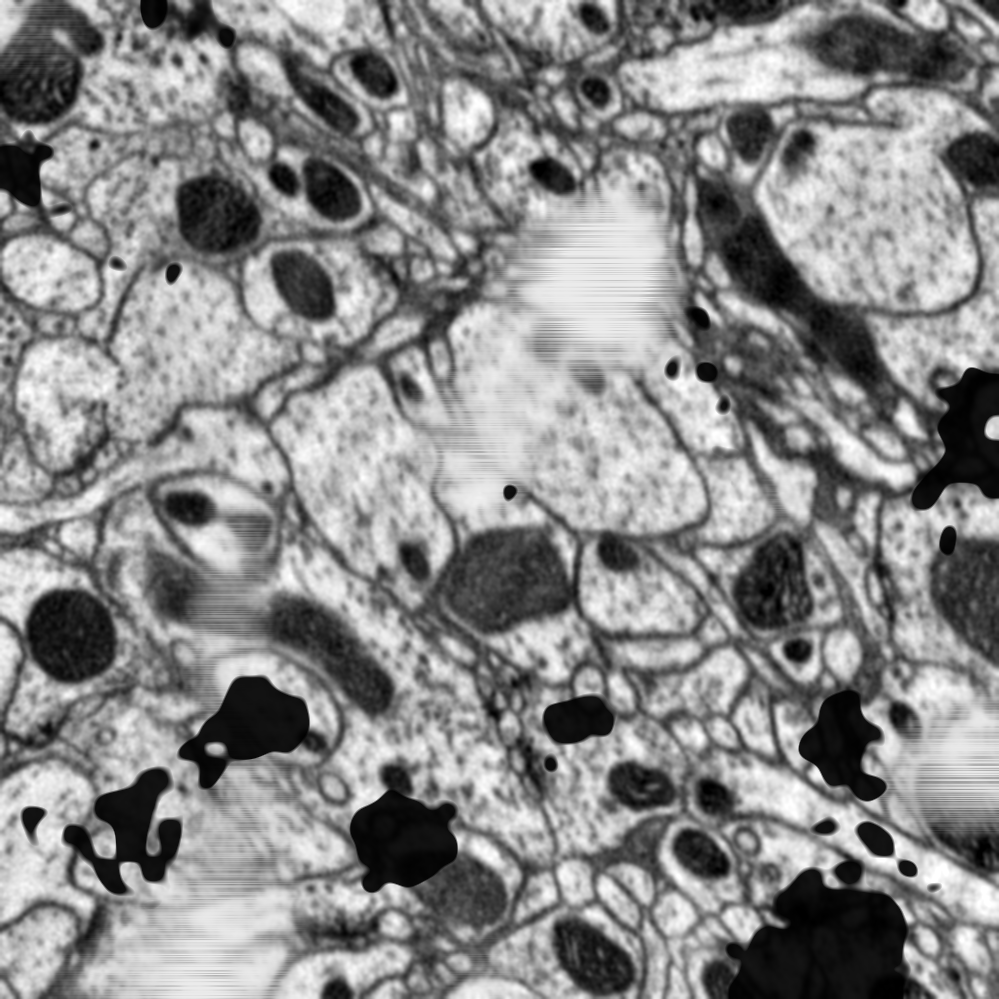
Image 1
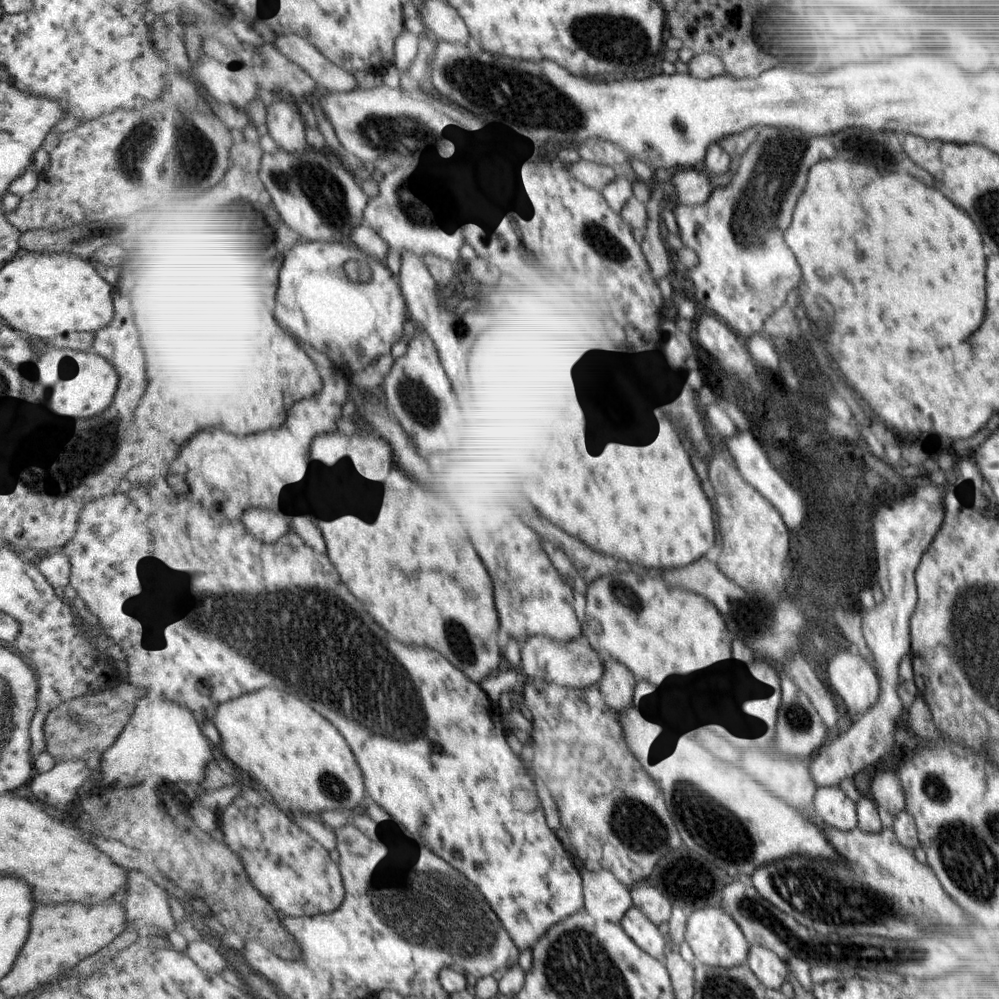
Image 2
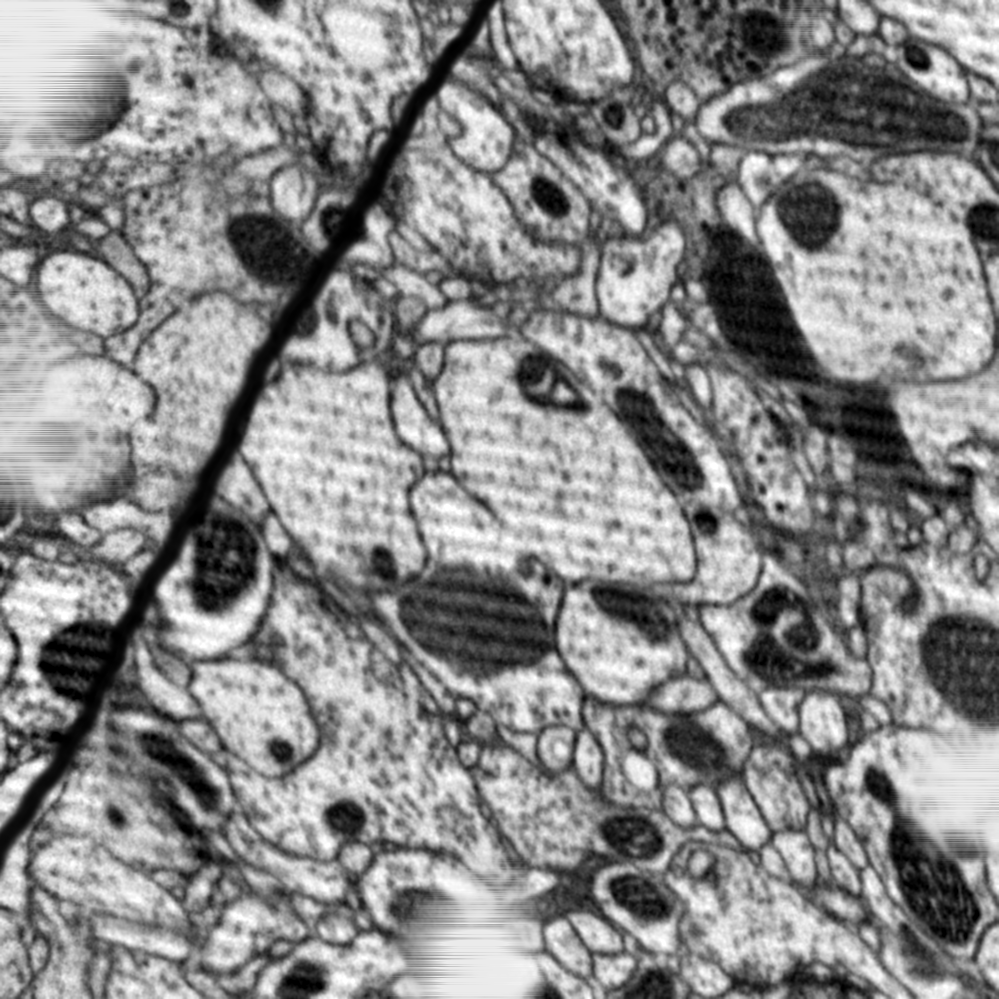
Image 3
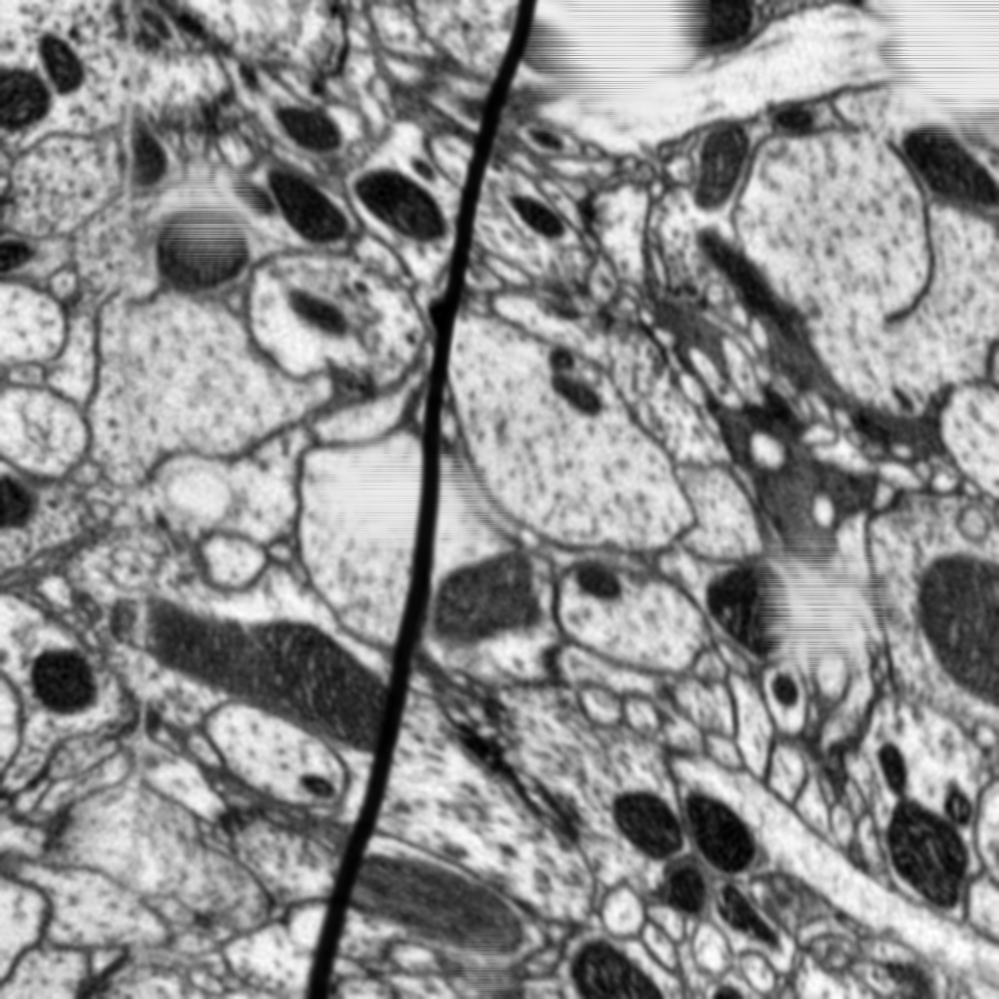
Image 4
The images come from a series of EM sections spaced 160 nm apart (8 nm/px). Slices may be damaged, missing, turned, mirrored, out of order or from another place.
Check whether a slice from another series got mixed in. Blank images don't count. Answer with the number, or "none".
none

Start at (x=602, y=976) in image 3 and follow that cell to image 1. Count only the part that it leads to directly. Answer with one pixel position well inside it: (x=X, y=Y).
(x=677, y=916)

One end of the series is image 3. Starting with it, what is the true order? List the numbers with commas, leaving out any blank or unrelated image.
3, 1, 4, 2

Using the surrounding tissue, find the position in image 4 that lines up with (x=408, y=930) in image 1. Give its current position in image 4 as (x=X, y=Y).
(x=381, y=940)

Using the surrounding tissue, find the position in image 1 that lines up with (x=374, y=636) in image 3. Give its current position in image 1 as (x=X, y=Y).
(x=400, y=612)

